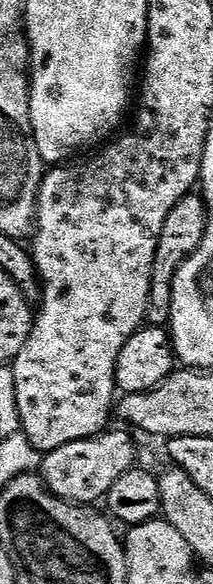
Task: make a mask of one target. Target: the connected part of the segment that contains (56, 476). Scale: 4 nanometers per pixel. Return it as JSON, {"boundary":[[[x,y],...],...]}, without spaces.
{"boundary":[[[107,429],[100,435],[93,435],[87,439],[65,443],[60,445],[60,449],[52,449],[45,452],[40,474],[42,480],[46,482],[47,489],[56,497],[60,497],[69,503],[80,503],[83,505],[101,504],[105,500],[106,494],[112,489],[112,485],[116,485],[116,481],[120,481],[120,477],[124,477],[124,473],[135,470],[136,463],[134,463],[134,458],[137,457],[138,451],[134,448],[133,437],[129,435],[131,432],[129,430],[126,431]]]}

